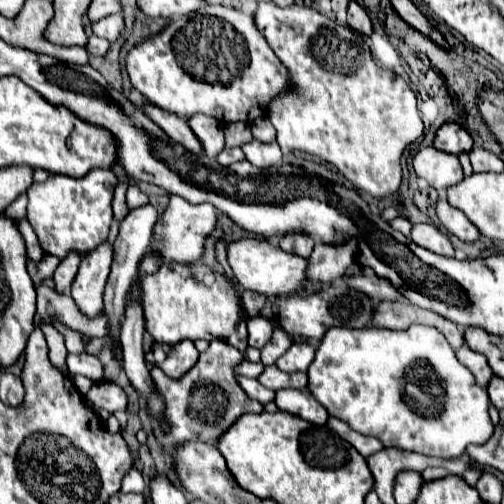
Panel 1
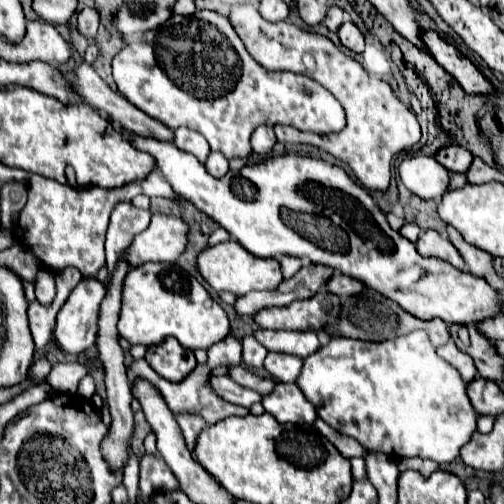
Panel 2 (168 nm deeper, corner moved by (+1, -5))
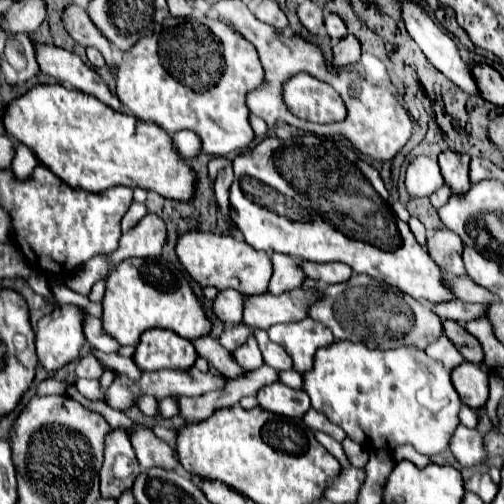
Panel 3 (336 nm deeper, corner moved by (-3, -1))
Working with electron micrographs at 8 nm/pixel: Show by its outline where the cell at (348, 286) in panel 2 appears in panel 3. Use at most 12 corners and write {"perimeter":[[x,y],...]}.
{"perimeter":[[302,262],[306,276],[320,284],[340,284],[352,274],[346,264]]}

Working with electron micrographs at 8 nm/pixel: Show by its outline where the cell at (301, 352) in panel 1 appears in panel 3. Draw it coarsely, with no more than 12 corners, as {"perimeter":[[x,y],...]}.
{"perimeter":[[264,330],[254,336],[264,362],[276,370],[294,368],[278,344],[270,342]]}

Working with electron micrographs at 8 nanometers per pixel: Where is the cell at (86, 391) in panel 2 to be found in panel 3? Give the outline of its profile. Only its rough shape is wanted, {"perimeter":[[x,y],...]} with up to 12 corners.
{"perimeter":[[94,356],[78,360],[78,378],[98,380],[102,364]]}

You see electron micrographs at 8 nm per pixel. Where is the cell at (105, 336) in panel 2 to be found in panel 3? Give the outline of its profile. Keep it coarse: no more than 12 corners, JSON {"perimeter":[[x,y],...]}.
{"perimeter":[[130,432],[104,442],[102,496],[118,498],[140,474]]}

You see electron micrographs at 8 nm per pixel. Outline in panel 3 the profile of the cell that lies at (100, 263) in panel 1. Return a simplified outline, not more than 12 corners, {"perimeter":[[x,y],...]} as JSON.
{"perimeter":[[64,304],[36,326],[36,354],[56,372],[80,358],[86,310]]}

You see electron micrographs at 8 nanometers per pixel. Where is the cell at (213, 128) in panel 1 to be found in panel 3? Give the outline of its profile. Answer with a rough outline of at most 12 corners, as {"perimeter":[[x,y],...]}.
{"perimeter":[[190,130],[176,132],[172,144],[184,160],[200,156],[202,140]]}

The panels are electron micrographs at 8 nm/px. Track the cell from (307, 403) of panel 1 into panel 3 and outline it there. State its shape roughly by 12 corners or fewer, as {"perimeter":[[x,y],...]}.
{"perimeter":[[280,382],[260,388],[262,408],[302,418],[312,406],[304,390]]}

